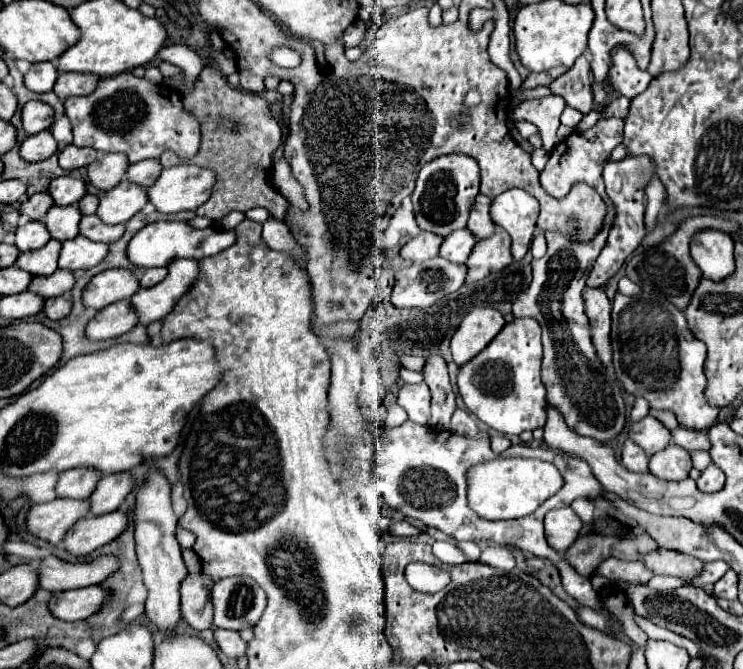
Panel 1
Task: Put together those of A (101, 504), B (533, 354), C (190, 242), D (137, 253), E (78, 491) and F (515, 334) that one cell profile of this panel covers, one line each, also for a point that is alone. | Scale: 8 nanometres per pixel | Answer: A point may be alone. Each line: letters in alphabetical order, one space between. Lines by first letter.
A
B F
C D
E

